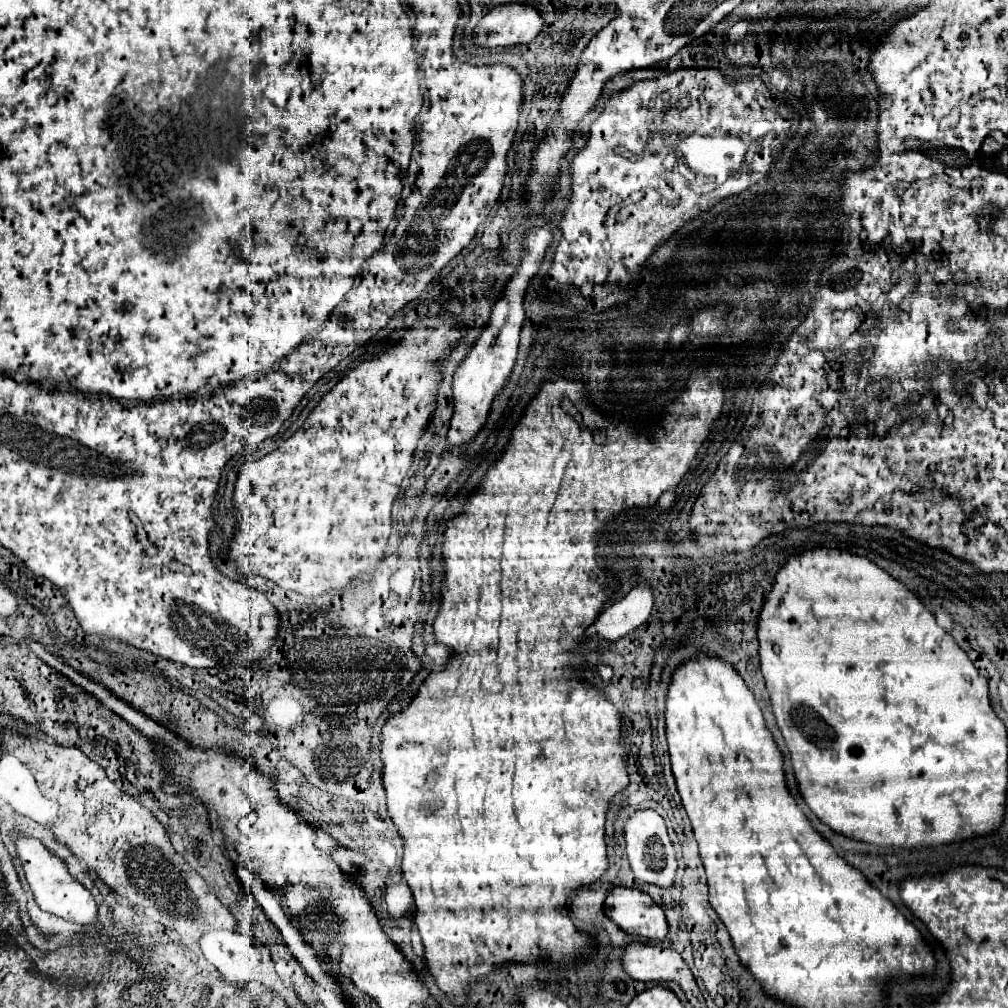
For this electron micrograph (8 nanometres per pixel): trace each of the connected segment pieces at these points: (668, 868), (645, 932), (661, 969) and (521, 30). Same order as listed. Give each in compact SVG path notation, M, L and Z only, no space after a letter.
M638 811L626 823L624 831L626 831L626 851L636 879L658 885L662 889L670 889L674 885L674 877L678 871L678 859L664 819L656 811Z
M614 887L604 901L604 913L628 935L664 939L668 933L662 907L656 905L650 895L638 889Z
M632 941L622 955L622 963L626 973L644 983L678 983L688 997L698 997L700 989L690 971L684 963L680 953L674 949L662 949L656 945L644 945Z
M508 3L500 7L498 13L494 7L482 17L482 21L474 27L474 39L482 47L520 45L538 37L542 27L544 19L536 5Z

